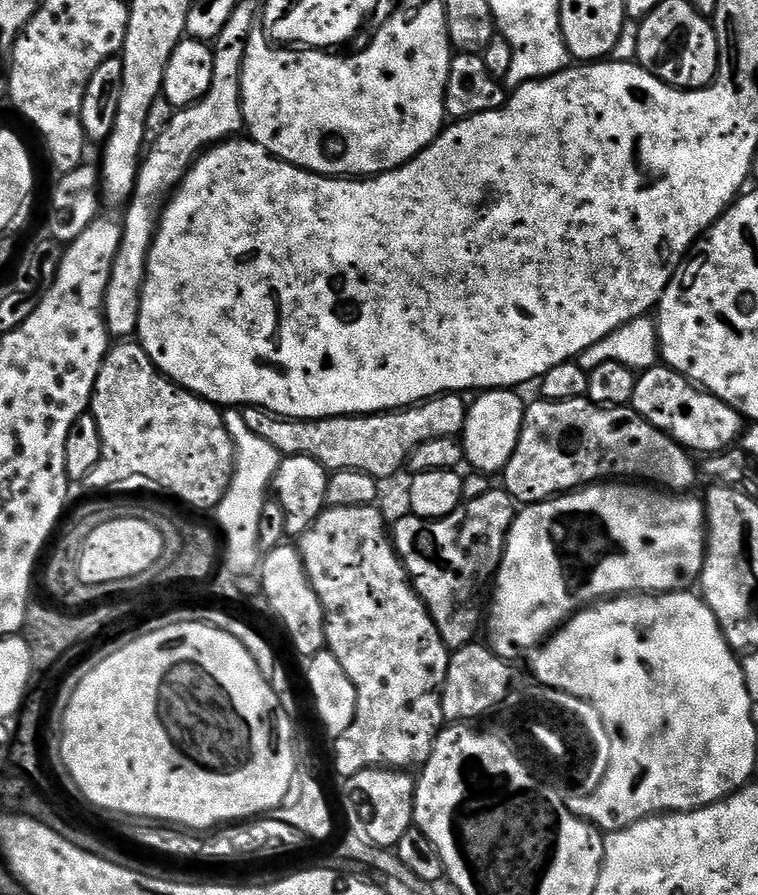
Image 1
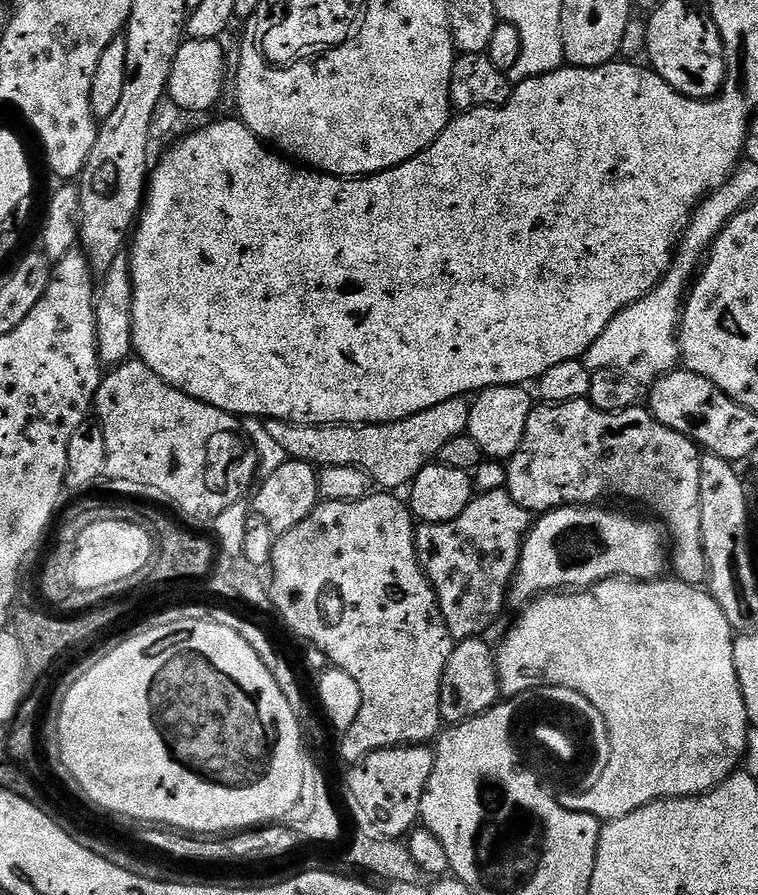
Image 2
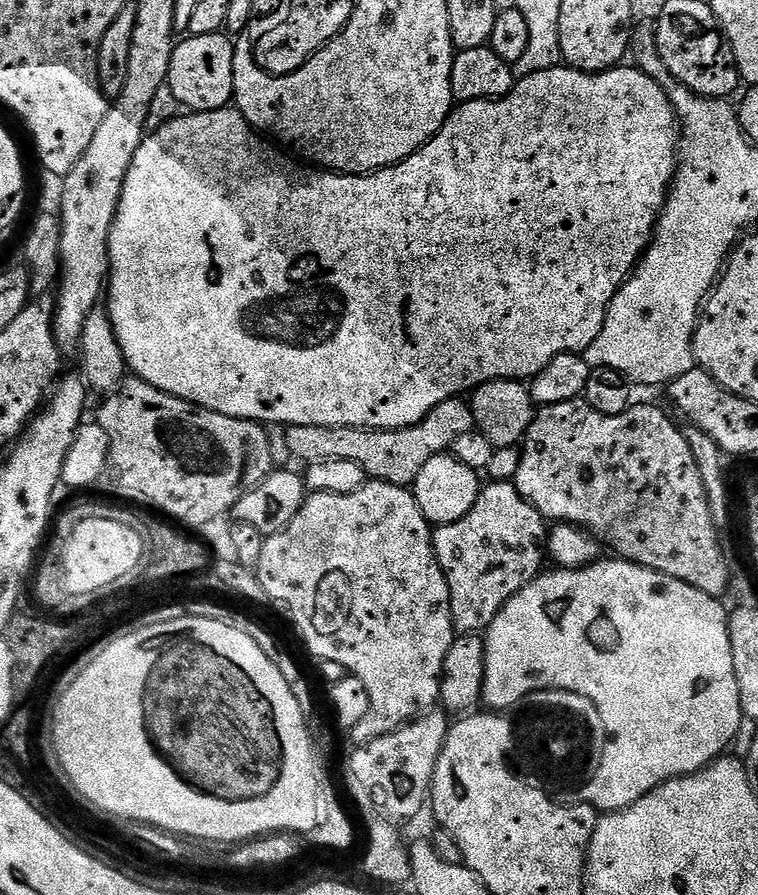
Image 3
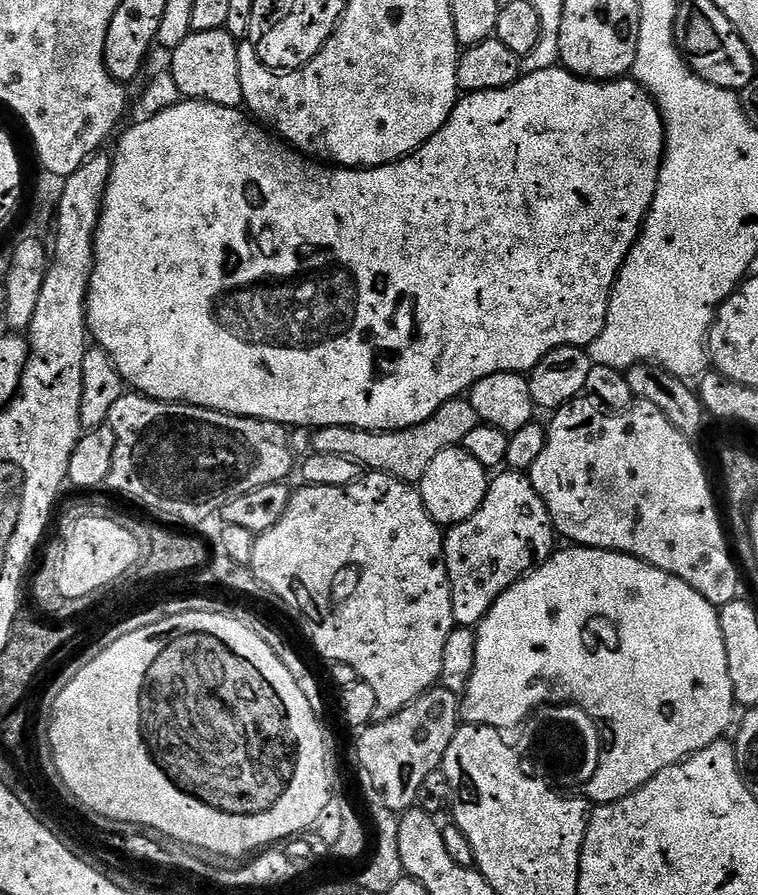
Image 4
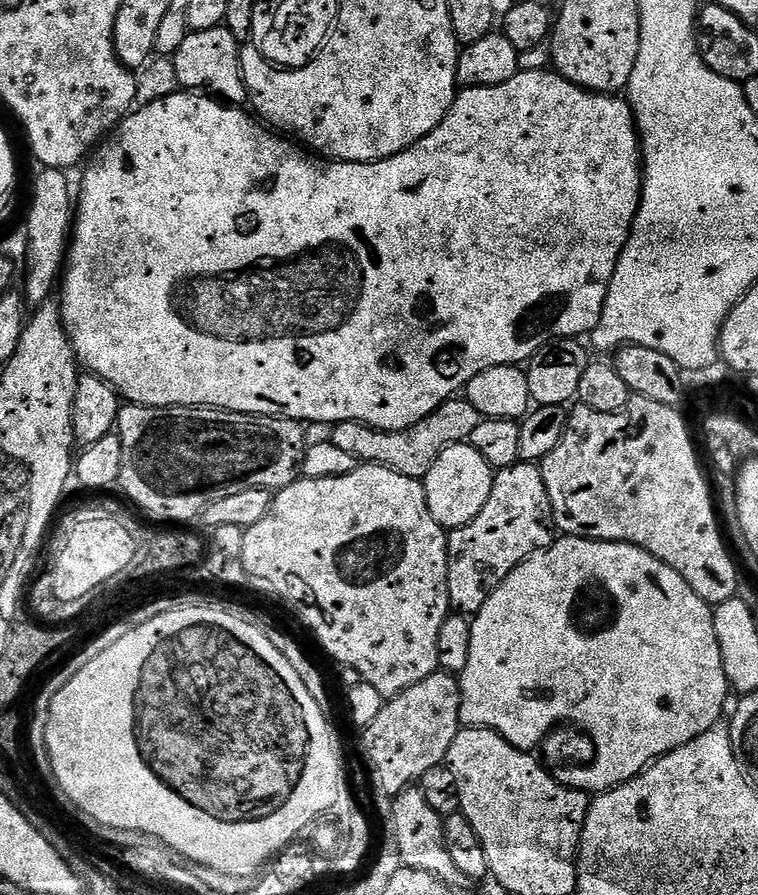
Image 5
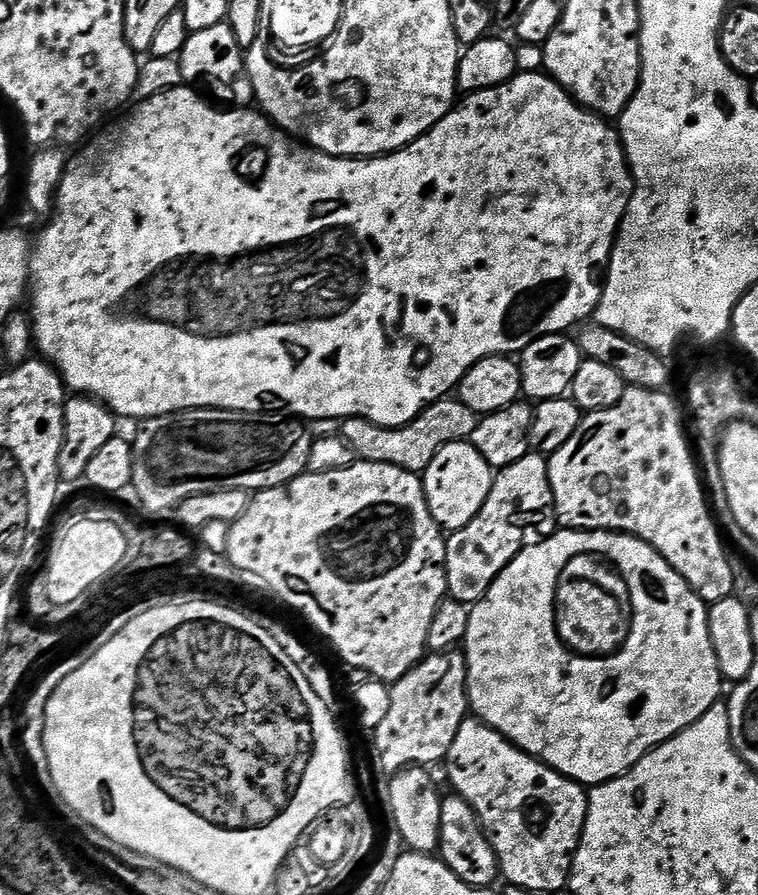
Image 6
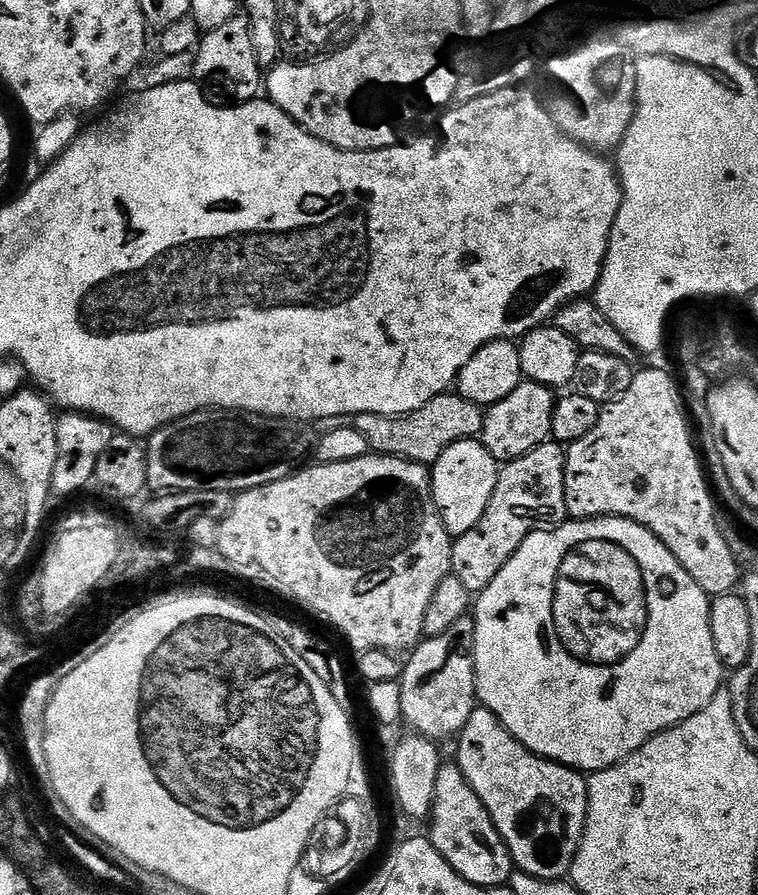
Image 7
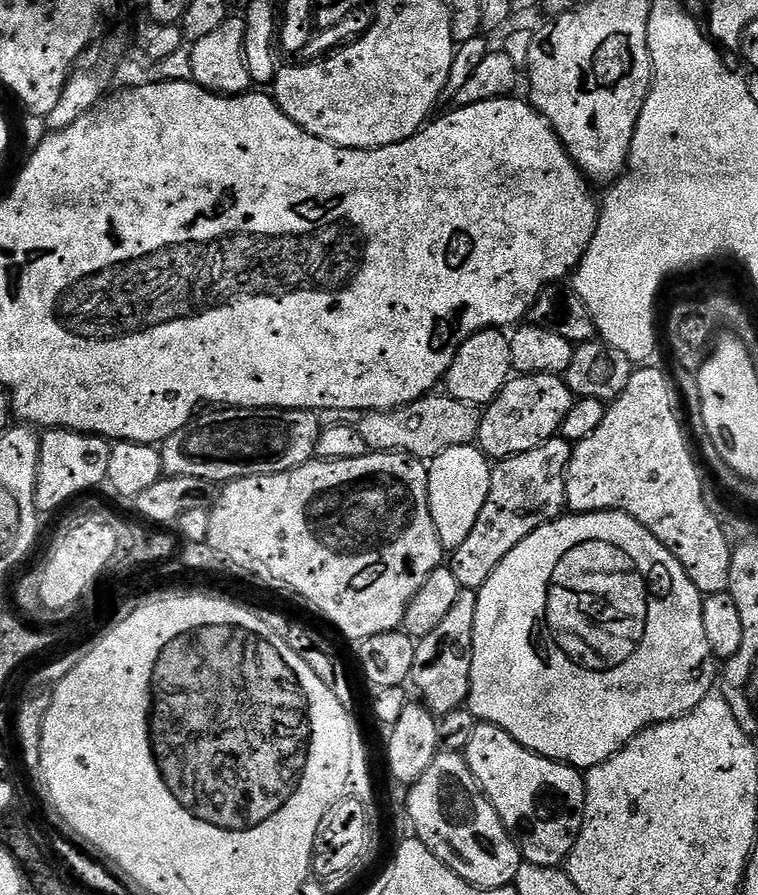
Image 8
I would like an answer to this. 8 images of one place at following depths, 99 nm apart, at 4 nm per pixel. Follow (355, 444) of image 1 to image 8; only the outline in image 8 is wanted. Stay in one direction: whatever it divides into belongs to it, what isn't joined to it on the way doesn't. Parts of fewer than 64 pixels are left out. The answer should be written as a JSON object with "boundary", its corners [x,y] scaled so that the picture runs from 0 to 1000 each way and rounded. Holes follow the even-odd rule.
{"boundary":[[[566,440],[509,460],[479,461],[472,477],[485,502],[492,505],[537,505],[540,509],[565,516],[599,498],[623,496],[633,486],[635,461],[629,453],[602,447],[590,440],[575,441]]]}

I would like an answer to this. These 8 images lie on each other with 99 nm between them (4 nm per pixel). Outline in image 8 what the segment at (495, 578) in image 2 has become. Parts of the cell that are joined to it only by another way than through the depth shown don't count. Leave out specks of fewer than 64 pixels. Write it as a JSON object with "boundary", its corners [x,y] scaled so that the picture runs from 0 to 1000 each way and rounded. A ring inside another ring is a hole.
{"boundary":[[[730,489],[704,503],[670,509],[650,522],[646,552],[641,552],[641,565],[636,565],[625,592],[620,592],[609,610],[594,617],[594,634],[608,657],[632,659],[689,601],[727,581],[739,580],[749,561],[747,525],[755,503],[756,497],[749,492]]]}

